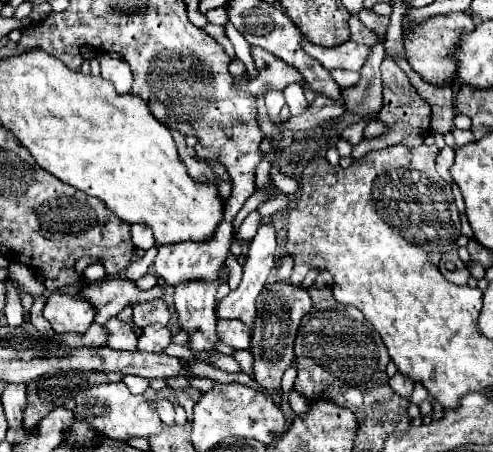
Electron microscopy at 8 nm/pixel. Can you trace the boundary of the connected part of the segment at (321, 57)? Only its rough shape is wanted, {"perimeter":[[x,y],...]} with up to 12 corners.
{"perimeter":[[306,38],[304,50],[326,70],[360,72],[370,46],[348,40],[338,48],[318,48]]}

